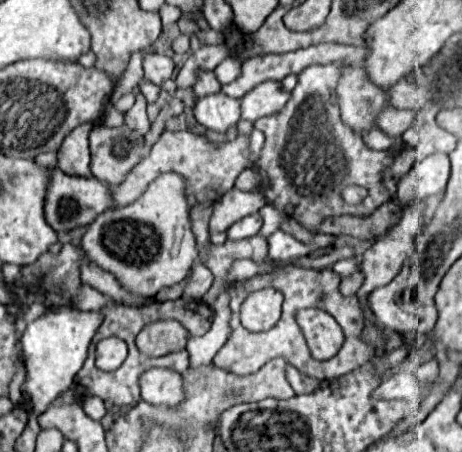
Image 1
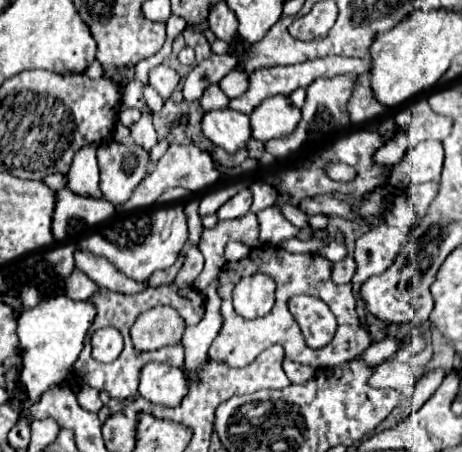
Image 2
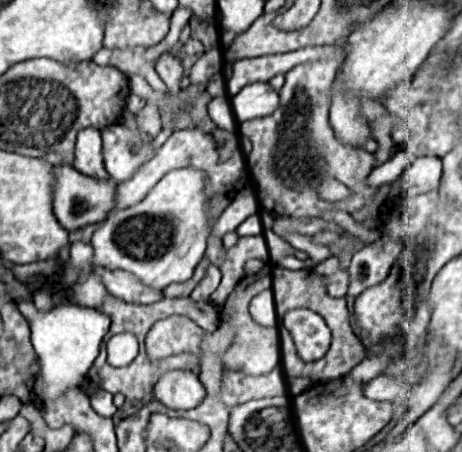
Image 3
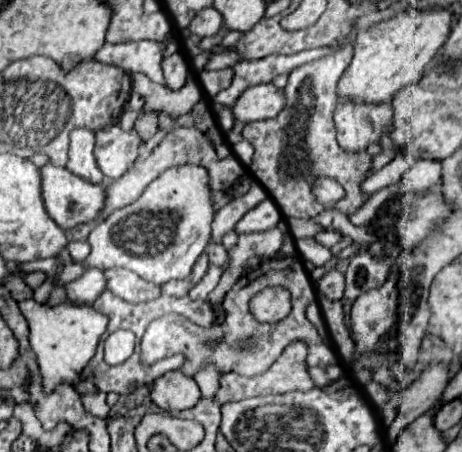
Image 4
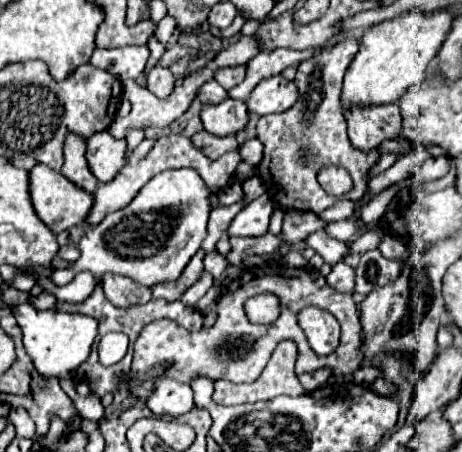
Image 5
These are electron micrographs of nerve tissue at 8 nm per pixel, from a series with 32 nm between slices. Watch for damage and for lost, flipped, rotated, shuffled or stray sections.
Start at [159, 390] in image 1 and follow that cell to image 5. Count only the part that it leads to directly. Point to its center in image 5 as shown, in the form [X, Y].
[173, 399]

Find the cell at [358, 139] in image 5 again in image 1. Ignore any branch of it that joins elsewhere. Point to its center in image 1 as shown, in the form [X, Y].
[359, 100]

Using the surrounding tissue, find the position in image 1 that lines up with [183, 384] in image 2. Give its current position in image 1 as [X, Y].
[186, 389]

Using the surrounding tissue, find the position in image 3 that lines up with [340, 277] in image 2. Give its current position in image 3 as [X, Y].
[336, 291]

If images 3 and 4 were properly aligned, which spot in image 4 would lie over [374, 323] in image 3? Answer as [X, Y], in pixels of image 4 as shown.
[370, 327]

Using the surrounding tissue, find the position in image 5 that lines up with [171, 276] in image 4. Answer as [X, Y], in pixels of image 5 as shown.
[162, 280]

